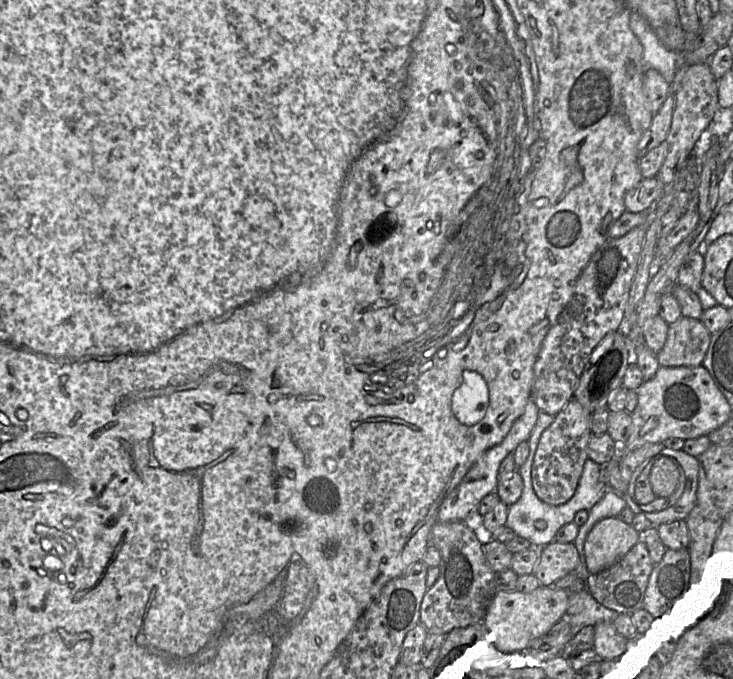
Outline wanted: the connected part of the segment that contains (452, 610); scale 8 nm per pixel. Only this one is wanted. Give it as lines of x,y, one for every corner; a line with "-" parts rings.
437,521
429,534
429,546
440,552
440,576
423,598
421,624
429,635
447,635
455,629
485,629
490,605
498,593
498,574
487,563
484,545
464,522

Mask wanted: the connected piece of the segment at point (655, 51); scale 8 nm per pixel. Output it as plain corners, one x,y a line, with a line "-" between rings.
636,12
630,14
630,28
642,45
646,69
654,68
671,84
677,70
677,52
667,49
646,20

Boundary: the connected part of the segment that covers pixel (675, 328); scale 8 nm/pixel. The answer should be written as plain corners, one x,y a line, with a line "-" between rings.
685,318
668,325
665,344
656,355
661,367
697,367
702,365
711,342
711,334
701,321

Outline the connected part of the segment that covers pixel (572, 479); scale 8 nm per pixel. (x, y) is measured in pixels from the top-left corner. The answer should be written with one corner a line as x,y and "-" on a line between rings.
572,398
542,433
532,465
533,488
538,498
553,506
569,503
576,495
588,459
588,443
592,436
591,413

